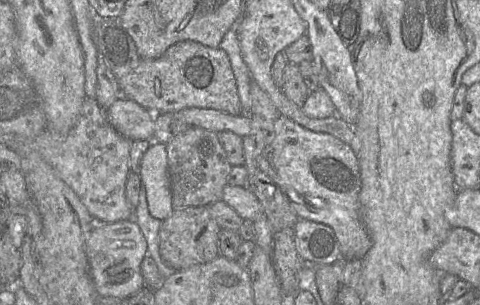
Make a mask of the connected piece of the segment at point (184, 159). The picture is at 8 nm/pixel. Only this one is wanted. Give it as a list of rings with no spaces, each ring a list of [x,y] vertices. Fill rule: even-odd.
[[[190,126],[172,137],[165,145],[174,209],[208,206],[222,200],[232,165],[227,159],[218,133],[202,127]]]

